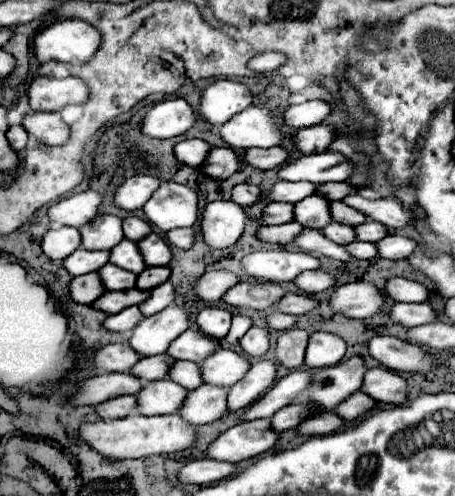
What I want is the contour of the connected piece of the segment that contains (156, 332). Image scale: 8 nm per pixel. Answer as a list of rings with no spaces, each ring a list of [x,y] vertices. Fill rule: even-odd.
[[[168,306],[162,312],[144,318],[130,338],[130,346],[140,356],[156,356],[166,352],[170,342],[188,328],[188,316],[178,306]]]

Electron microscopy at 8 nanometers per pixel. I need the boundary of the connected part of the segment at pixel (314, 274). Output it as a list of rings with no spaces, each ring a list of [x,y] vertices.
[[[312,270],[312,272],[302,272],[294,284],[304,292],[304,294],[318,294],[334,286],[334,276],[324,272],[324,270]]]

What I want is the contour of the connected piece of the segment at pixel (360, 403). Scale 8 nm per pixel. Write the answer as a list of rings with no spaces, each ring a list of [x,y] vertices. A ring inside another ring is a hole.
[[[354,392],[342,404],[338,404],[336,408],[332,408],[328,412],[334,412],[336,416],[340,416],[346,422],[352,422],[358,416],[362,416],[366,410],[370,410],[372,406],[374,406],[374,400],[370,396],[366,396],[364,392]]]

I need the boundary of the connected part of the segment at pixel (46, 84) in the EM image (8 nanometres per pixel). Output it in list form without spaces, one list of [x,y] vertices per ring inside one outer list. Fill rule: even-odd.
[[[36,76],[28,86],[28,102],[36,112],[56,112],[68,104],[82,104],[88,96],[90,94],[84,80],[74,76],[62,80]]]

